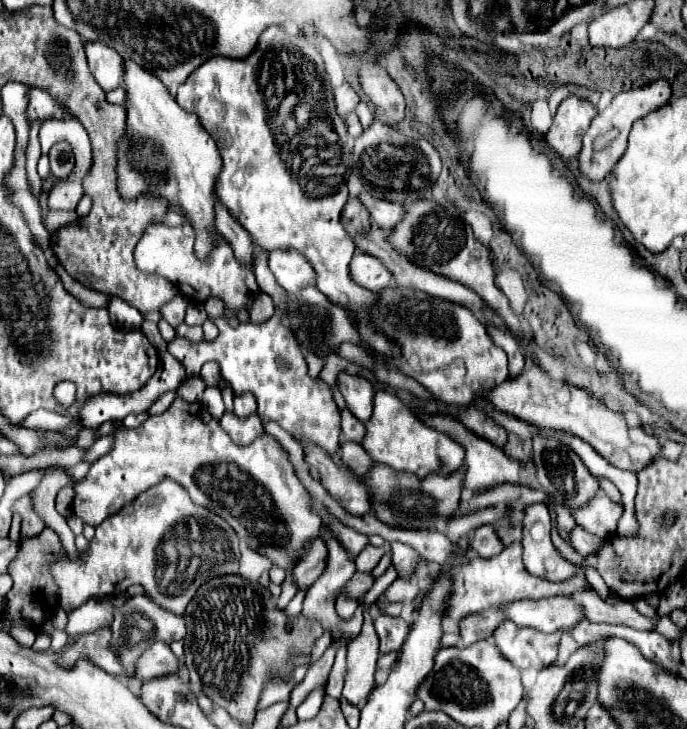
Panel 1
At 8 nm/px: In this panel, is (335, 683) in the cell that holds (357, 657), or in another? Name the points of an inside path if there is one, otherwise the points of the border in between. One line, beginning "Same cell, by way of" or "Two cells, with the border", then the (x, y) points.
Two cells, with the border (342, 696), (342, 691), (346, 682), (346, 675), (348, 674), (347, 647)

